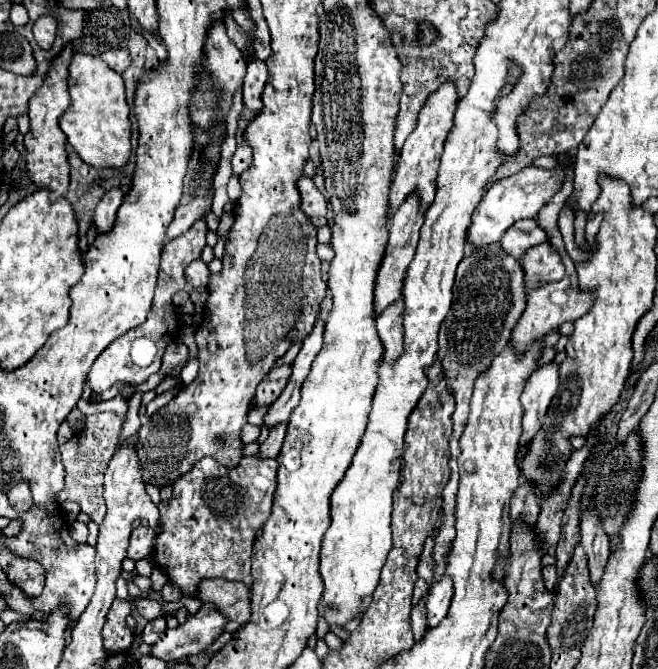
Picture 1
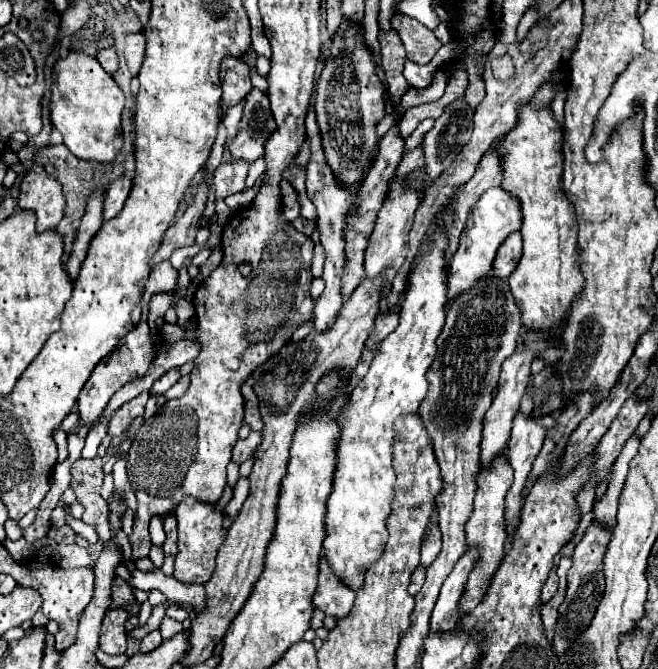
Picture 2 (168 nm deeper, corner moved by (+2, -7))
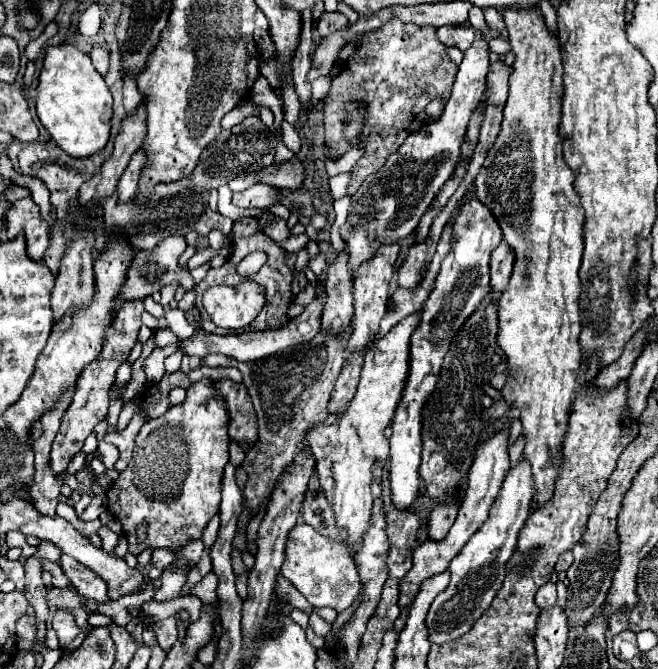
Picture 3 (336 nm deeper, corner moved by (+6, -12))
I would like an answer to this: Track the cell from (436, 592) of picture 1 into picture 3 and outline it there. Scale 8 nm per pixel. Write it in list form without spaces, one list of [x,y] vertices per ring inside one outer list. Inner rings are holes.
[[[520,458],[514,466],[510,466],[502,482],[500,494],[490,508],[488,520],[480,526],[480,530],[468,540],[468,544],[464,544],[458,556],[450,562],[452,580],[448,588],[434,598],[426,618],[430,642],[442,644],[462,636],[488,610],[488,604],[492,604],[504,580],[506,562],[516,550],[518,532],[524,526],[526,518],[530,516],[532,500],[534,500],[534,476],[528,460]]]

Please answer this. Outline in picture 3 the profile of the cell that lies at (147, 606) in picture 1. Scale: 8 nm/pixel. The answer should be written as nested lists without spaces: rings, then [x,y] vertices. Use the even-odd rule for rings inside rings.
[[[62,554],[62,558],[60,558],[60,566],[62,566],[64,574],[68,576],[68,580],[76,586],[80,596],[92,598],[92,600],[102,602],[102,604],[110,602],[108,584],[104,580],[100,580],[100,576],[96,572],[92,572],[90,568],[78,564],[76,558],[70,558],[66,554]]]

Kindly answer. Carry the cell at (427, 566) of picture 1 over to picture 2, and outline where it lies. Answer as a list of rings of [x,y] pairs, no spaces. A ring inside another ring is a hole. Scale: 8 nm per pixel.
[[[434,523],[430,527],[430,531],[426,533],[424,541],[422,541],[422,559],[420,559],[420,563],[424,567],[428,567],[438,557],[440,549],[442,549],[442,531],[440,531],[438,523]]]

